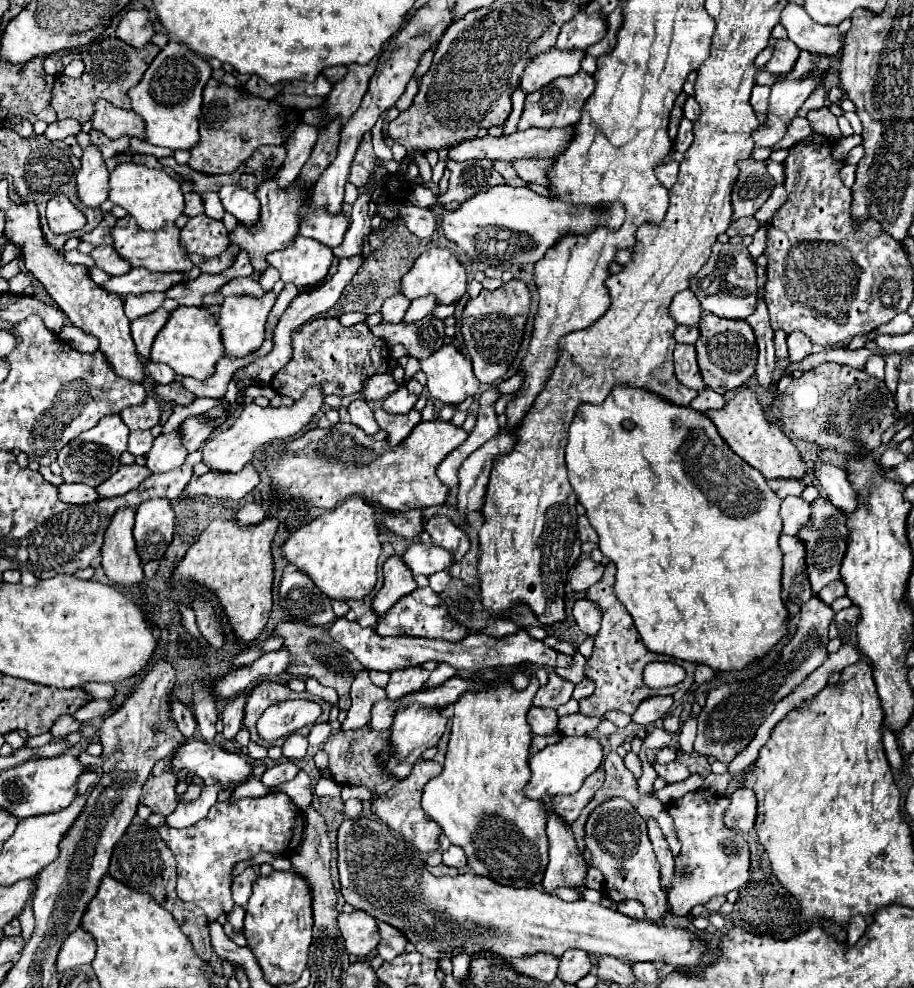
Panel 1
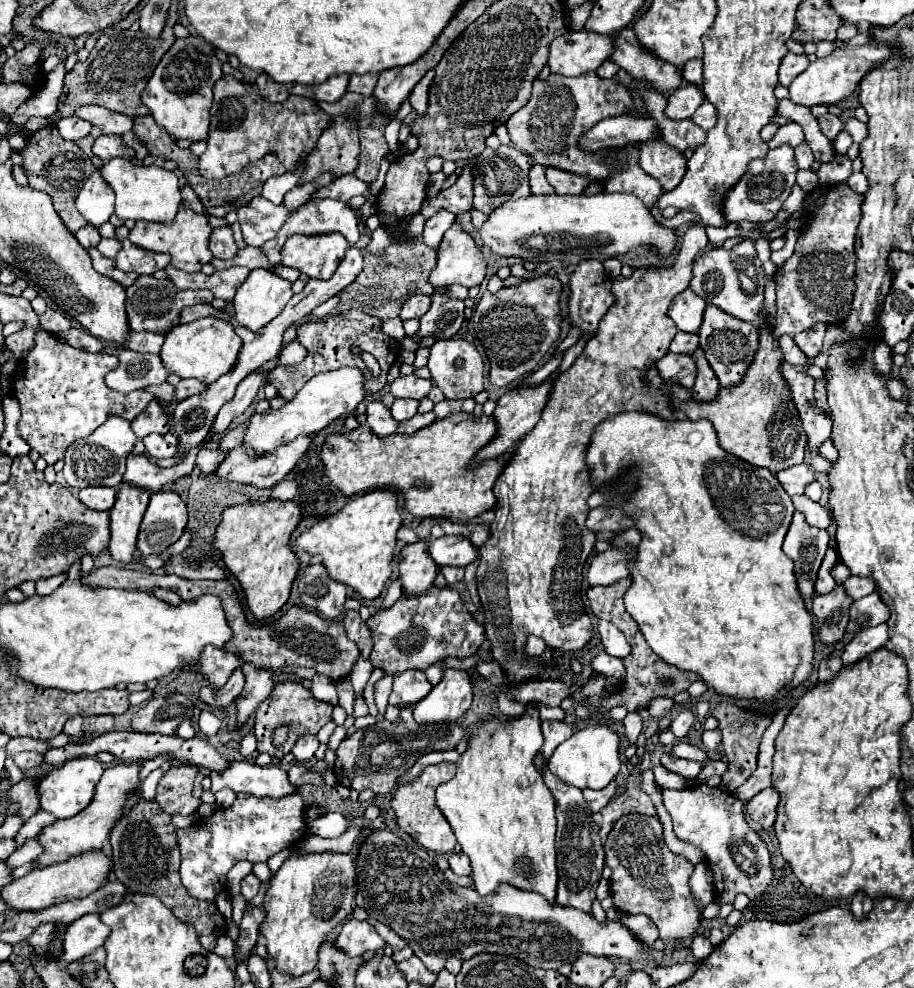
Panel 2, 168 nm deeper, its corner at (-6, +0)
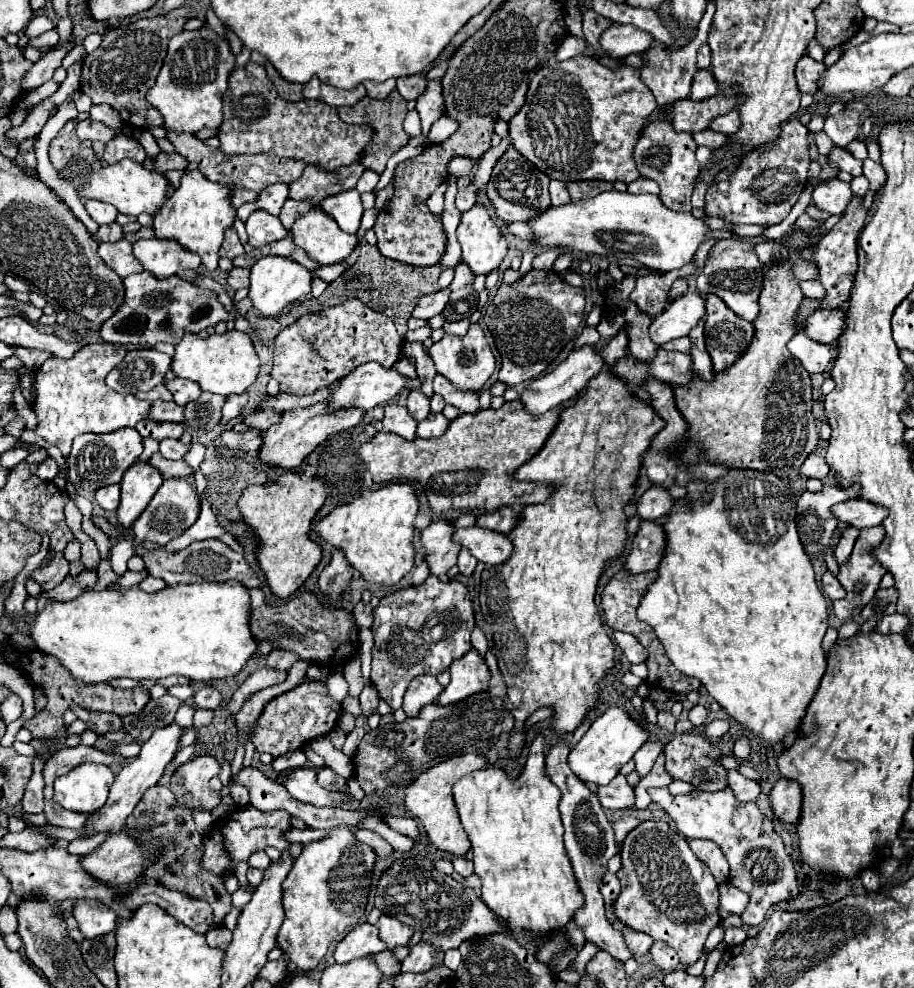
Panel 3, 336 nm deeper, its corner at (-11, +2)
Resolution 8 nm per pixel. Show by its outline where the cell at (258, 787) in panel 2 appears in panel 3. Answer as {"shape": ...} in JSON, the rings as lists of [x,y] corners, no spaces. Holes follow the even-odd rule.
{"shape":[[[294,769],[286,775],[284,787],[292,793],[294,799],[302,803],[312,803],[316,807],[342,807],[348,803],[348,795],[342,791],[328,791],[322,789],[316,781],[316,769]]]}

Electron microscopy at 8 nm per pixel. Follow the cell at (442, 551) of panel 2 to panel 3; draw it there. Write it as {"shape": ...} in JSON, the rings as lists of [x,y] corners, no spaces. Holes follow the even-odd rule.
{"shape":[[[468,527],[468,529],[458,529],[454,533],[454,541],[460,541],[464,547],[470,549],[470,553],[486,563],[486,565],[500,565],[508,561],[512,555],[512,541],[507,535],[484,529],[484,527]]]}

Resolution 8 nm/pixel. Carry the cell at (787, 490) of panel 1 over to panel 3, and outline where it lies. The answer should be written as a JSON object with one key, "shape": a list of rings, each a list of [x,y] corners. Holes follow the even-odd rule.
{"shape":[[[812,453],[804,461],[804,465],[800,469],[800,475],[804,475],[806,479],[810,479],[810,477],[814,477],[814,479],[826,479],[828,473],[830,473],[830,467],[828,467],[826,459],[820,457],[820,455],[816,455],[816,453]]]}

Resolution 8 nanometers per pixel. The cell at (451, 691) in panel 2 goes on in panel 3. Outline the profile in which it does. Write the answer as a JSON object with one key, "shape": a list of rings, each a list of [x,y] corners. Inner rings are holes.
{"shape":[[[470,649],[464,657],[456,659],[450,667],[450,675],[450,685],[438,697],[440,705],[458,703],[474,693],[480,693],[488,687],[490,681],[490,669],[486,667],[484,657],[476,649]]]}

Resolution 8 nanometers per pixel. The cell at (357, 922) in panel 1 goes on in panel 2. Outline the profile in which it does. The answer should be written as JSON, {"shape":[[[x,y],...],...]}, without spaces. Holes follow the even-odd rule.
{"shape":[[[349,919],[343,923],[335,943],[351,957],[385,947],[385,941],[377,935],[377,931],[373,931],[373,925],[369,921],[357,921],[357,919]]]}

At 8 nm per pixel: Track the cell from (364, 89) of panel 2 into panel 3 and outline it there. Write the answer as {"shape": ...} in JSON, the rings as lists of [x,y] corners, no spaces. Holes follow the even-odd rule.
{"shape":[[[388,79],[384,83],[366,81],[364,85],[368,89],[368,97],[372,97],[372,99],[384,99],[384,97],[388,97],[388,93],[392,93],[396,89],[396,79]]]}

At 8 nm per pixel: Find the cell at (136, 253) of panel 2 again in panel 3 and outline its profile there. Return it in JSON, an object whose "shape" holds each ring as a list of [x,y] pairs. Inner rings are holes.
{"shape":[[[138,239],[134,243],[134,255],[144,269],[152,271],[160,279],[174,275],[178,269],[200,269],[200,257],[188,249],[180,249],[176,241]]]}

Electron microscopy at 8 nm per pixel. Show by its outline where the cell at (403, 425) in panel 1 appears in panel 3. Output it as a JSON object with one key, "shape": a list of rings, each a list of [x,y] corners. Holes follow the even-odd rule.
{"shape":[[[432,413],[426,421],[418,423],[418,437],[430,439],[430,437],[440,437],[448,429],[450,421],[442,413]]]}

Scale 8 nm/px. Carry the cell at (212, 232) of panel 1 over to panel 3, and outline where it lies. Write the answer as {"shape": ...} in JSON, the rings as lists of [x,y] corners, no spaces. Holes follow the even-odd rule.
{"shape":[[[228,227],[226,233],[224,233],[224,243],[220,247],[220,257],[228,257],[228,259],[234,259],[238,255],[244,253],[244,247],[238,239],[238,233],[234,227]]]}

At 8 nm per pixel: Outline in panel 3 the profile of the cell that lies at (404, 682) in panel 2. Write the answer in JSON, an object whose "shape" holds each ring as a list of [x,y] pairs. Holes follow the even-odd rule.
{"shape":[[[432,675],[416,677],[404,695],[402,709],[406,711],[408,717],[418,717],[420,709],[428,703],[434,703],[440,693],[442,693],[442,685],[436,681],[436,677]]]}

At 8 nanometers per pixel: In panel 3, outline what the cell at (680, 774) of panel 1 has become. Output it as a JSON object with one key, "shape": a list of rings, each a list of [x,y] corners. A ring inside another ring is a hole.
{"shape":[[[684,733],[684,735],[676,735],[666,747],[664,747],[664,755],[666,755],[666,771],[672,779],[680,779],[690,783],[694,789],[698,791],[720,791],[728,787],[728,779],[726,779],[726,769],[720,763],[720,757],[724,755],[720,751],[718,745],[710,743],[708,737],[700,735],[700,733]]]}

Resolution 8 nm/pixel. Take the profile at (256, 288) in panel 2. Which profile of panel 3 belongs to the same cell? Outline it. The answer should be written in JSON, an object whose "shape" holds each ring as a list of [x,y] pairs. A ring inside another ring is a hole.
{"shape":[[[268,255],[268,257],[258,259],[250,271],[250,295],[248,297],[254,301],[254,309],[260,315],[276,317],[290,303],[310,295],[310,283],[312,283],[312,273],[306,267],[302,267],[300,263],[288,257]]]}

